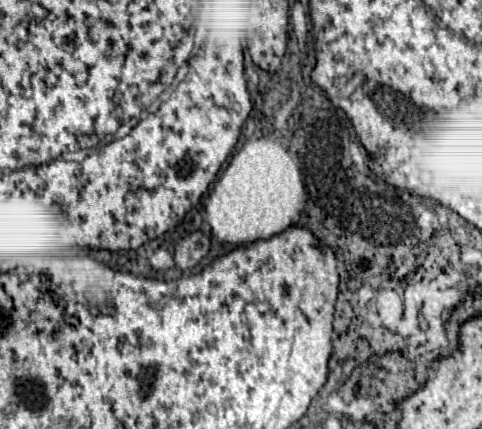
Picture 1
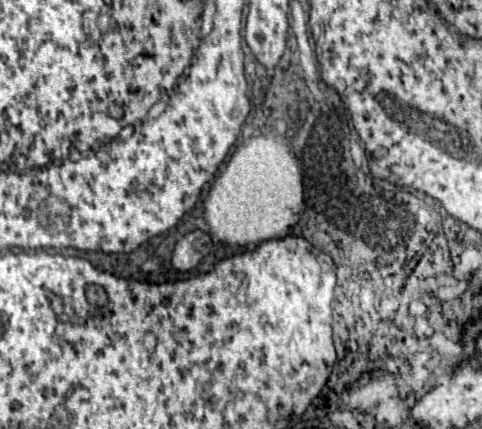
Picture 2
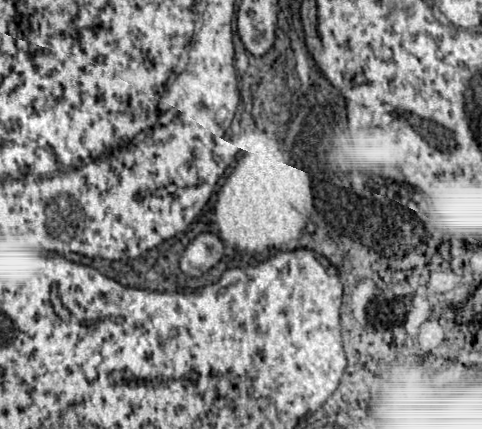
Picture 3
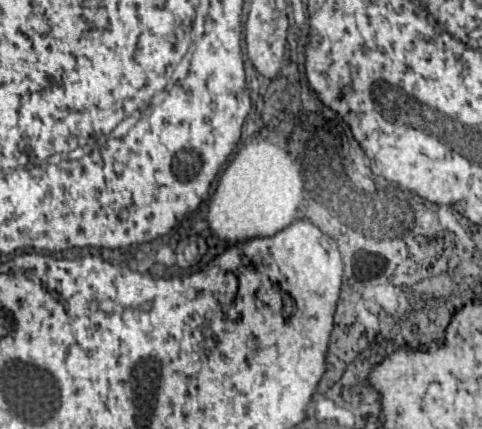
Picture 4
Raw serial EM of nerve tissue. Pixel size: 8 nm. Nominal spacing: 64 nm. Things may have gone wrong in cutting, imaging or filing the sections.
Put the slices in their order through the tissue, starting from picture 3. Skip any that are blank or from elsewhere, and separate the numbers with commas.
3, 2, 1, 4

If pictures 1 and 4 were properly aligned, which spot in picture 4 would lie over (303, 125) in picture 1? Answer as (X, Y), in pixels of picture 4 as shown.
(303, 125)

